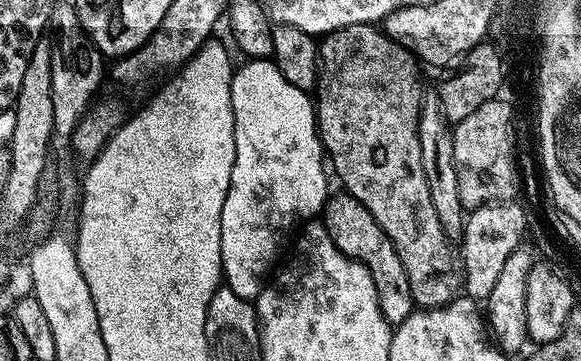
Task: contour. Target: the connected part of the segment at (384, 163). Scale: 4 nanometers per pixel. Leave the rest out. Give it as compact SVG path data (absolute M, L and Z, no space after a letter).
M354 24L353 26L345 26L344 28L339 28L336 32L329 32L326 33L322 37L321 43L318 45L319 50L319 63L321 65L321 79L318 81L317 84L317 93L319 92L319 100L317 99L317 128L318 131L321 133L321 139L323 142L323 146L326 152L326 155L329 157L329 164L330 167L333 169L335 167L335 172L339 175L339 180L343 183L342 187L349 193L349 195L357 198L359 202L361 202L367 210L371 214L373 214L373 218L375 221L379 223L381 226L381 230L385 233L389 239L393 242L393 246L395 247L395 252L401 258L401 266L405 266L405 278L409 278L409 290L413 294L413 298L415 299L416 305L420 309L427 309L427 308L437 308L441 305L445 305L450 303L453 300L457 293L460 291L461 288L461 276L460 273L457 271L457 256L451 253L451 248L453 248L452 241L447 239L447 235L445 234L445 230L441 230L441 221L437 218L437 210L433 210L433 198L429 198L429 182L425 182L425 166L421 162L421 142L419 141L419 114L423 110L423 105L425 103L425 97L423 97L423 84L419 81L419 68L421 69L420 61L416 58L414 54L408 49L403 48L399 43L395 40L391 40L387 37L387 33L380 30L376 27L375 24Z

